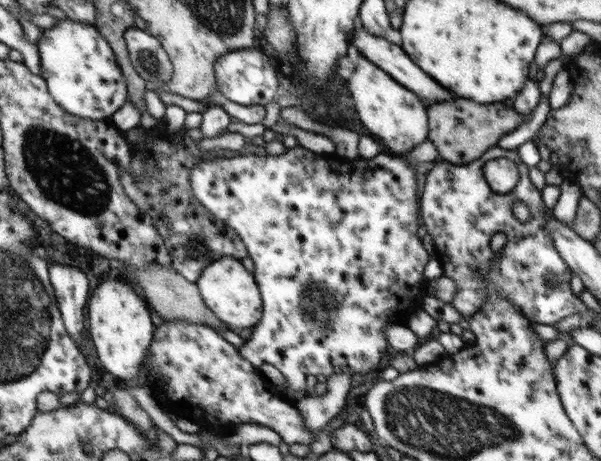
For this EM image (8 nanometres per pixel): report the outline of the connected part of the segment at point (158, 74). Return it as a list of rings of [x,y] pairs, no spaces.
[[[138,27],[123,33],[129,58],[138,75],[146,82],[166,84],[172,79],[173,65],[156,36]]]

